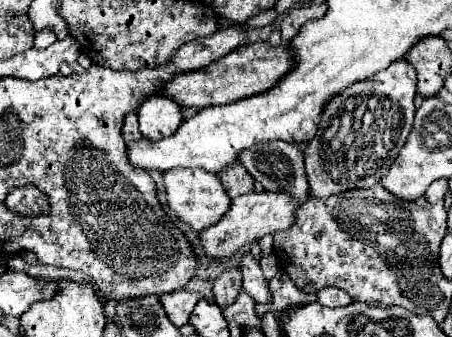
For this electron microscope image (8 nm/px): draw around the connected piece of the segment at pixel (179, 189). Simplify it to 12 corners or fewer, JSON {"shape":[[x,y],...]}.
{"shape":[[164,174],[168,206],[202,232],[232,200],[216,174]]}

